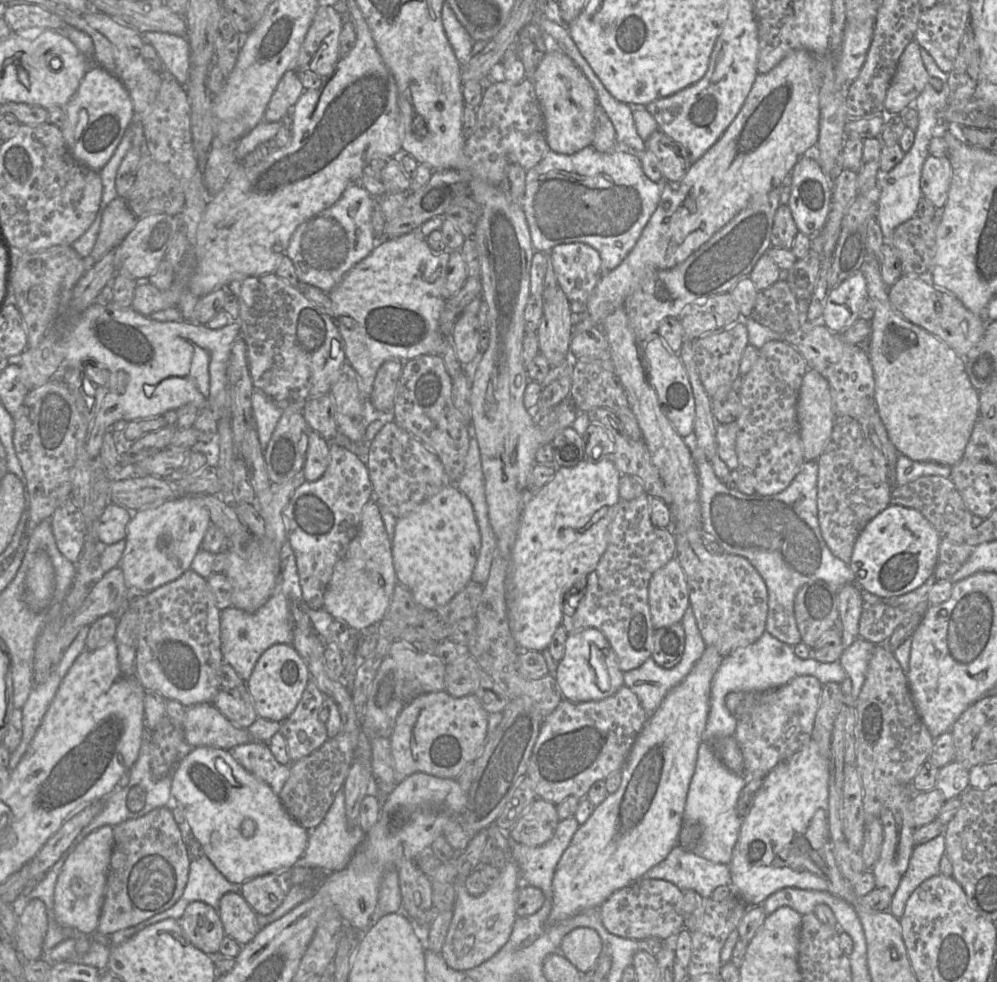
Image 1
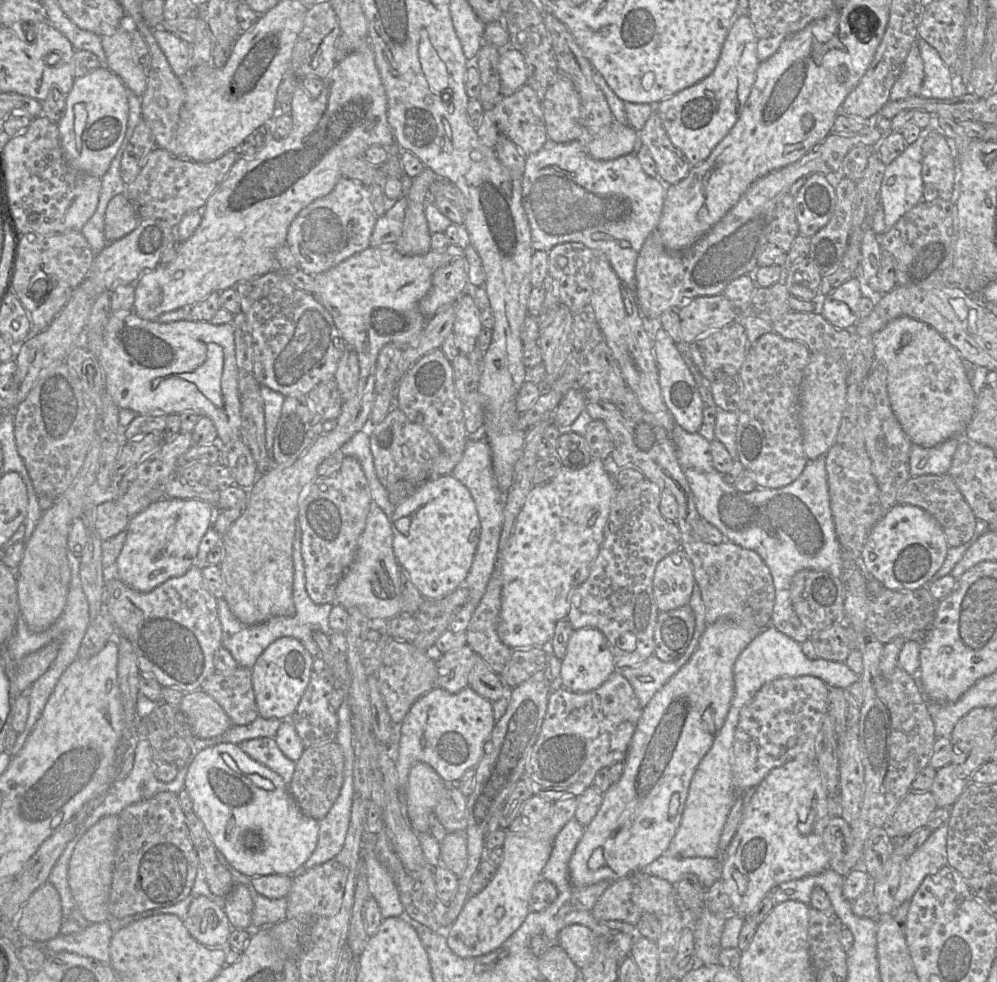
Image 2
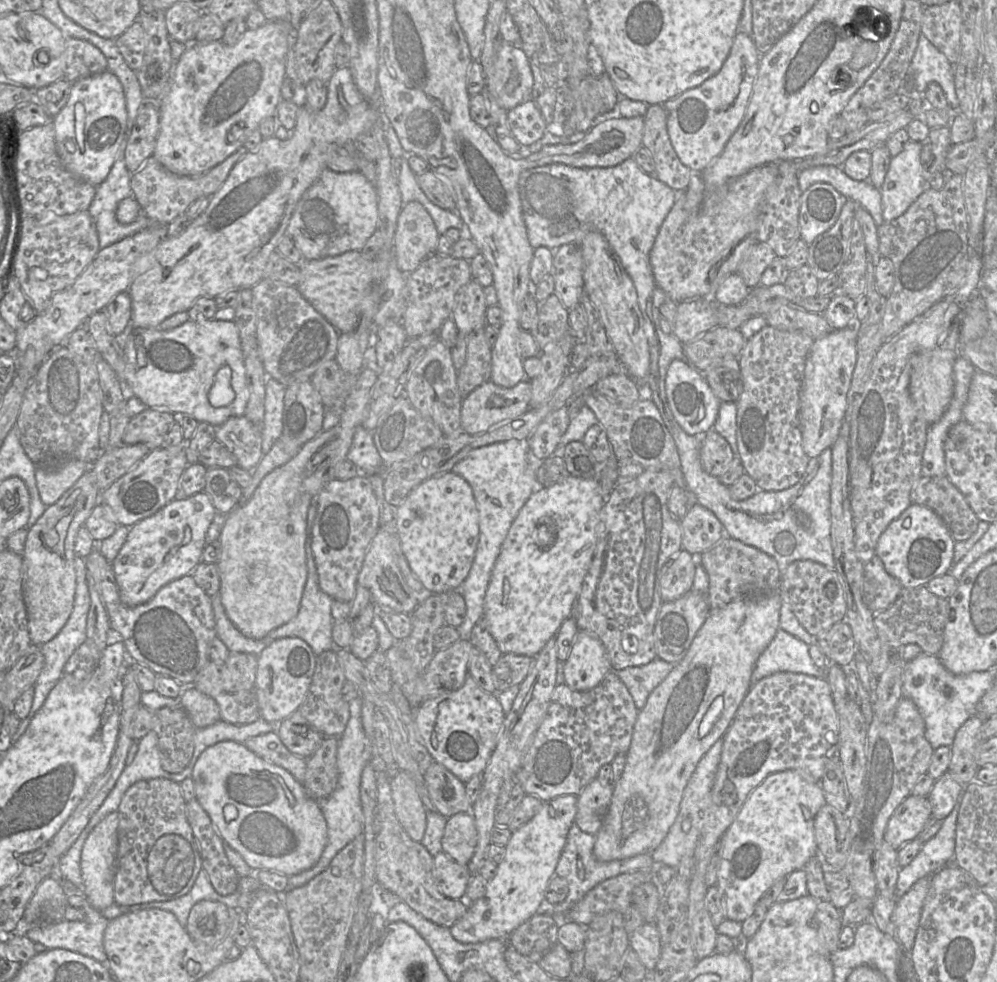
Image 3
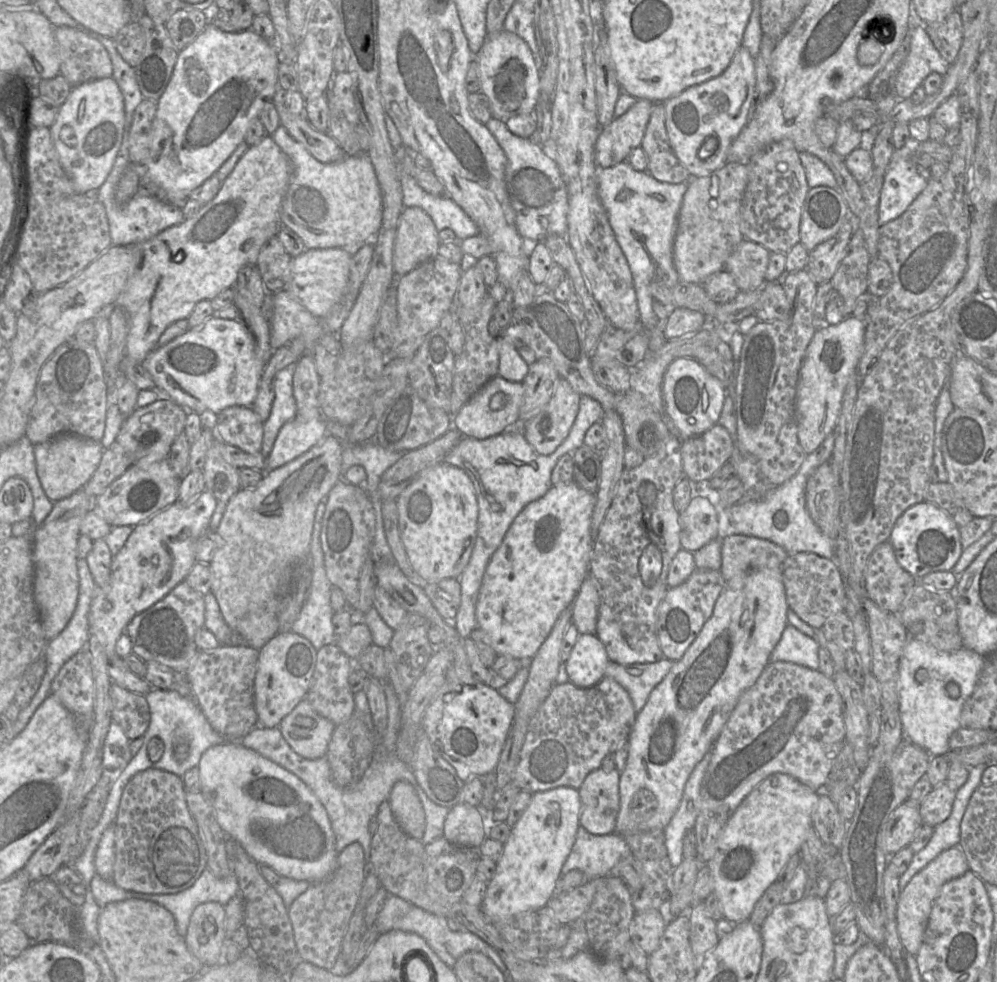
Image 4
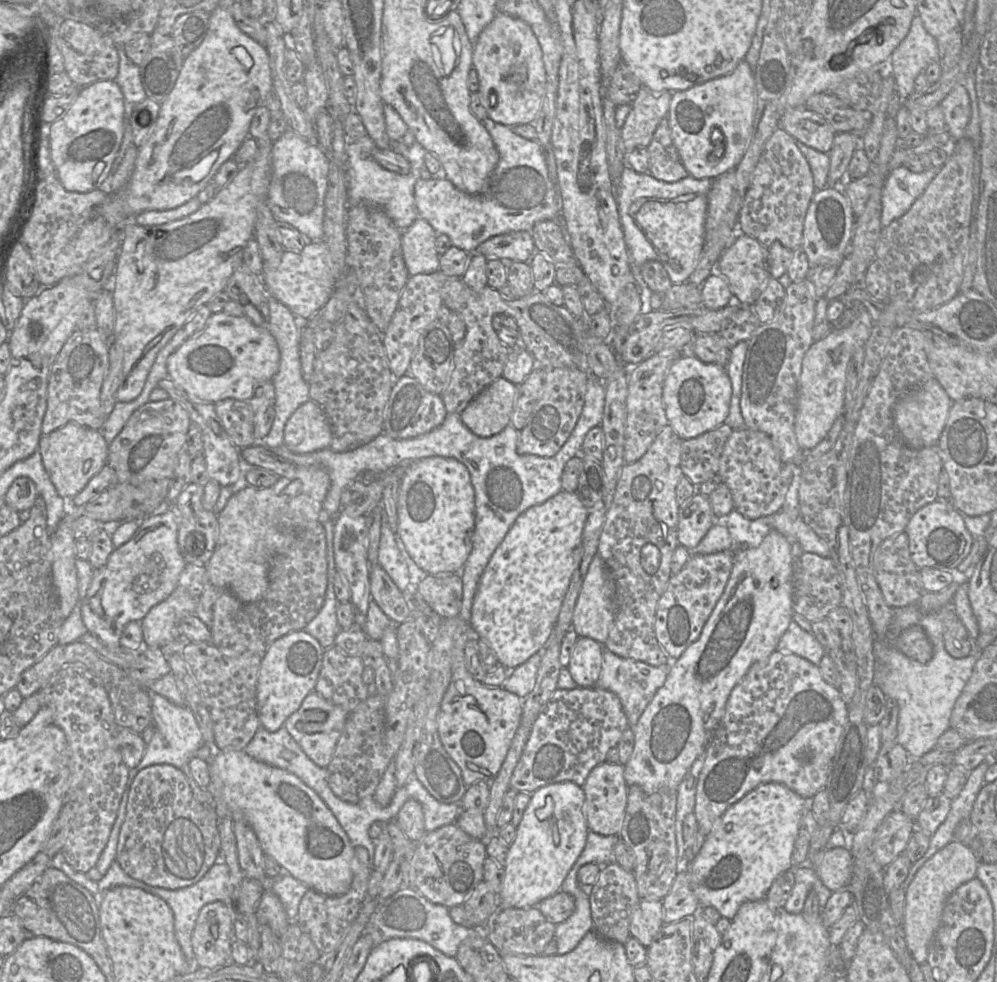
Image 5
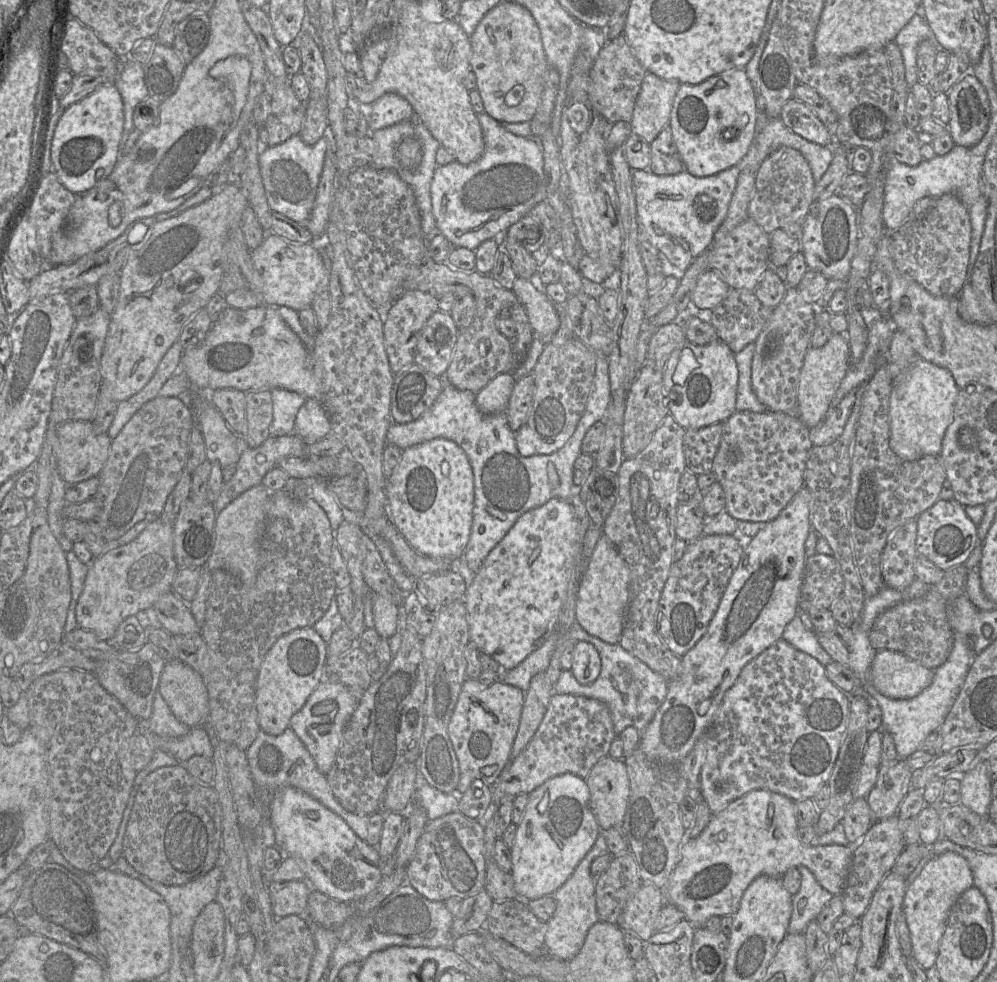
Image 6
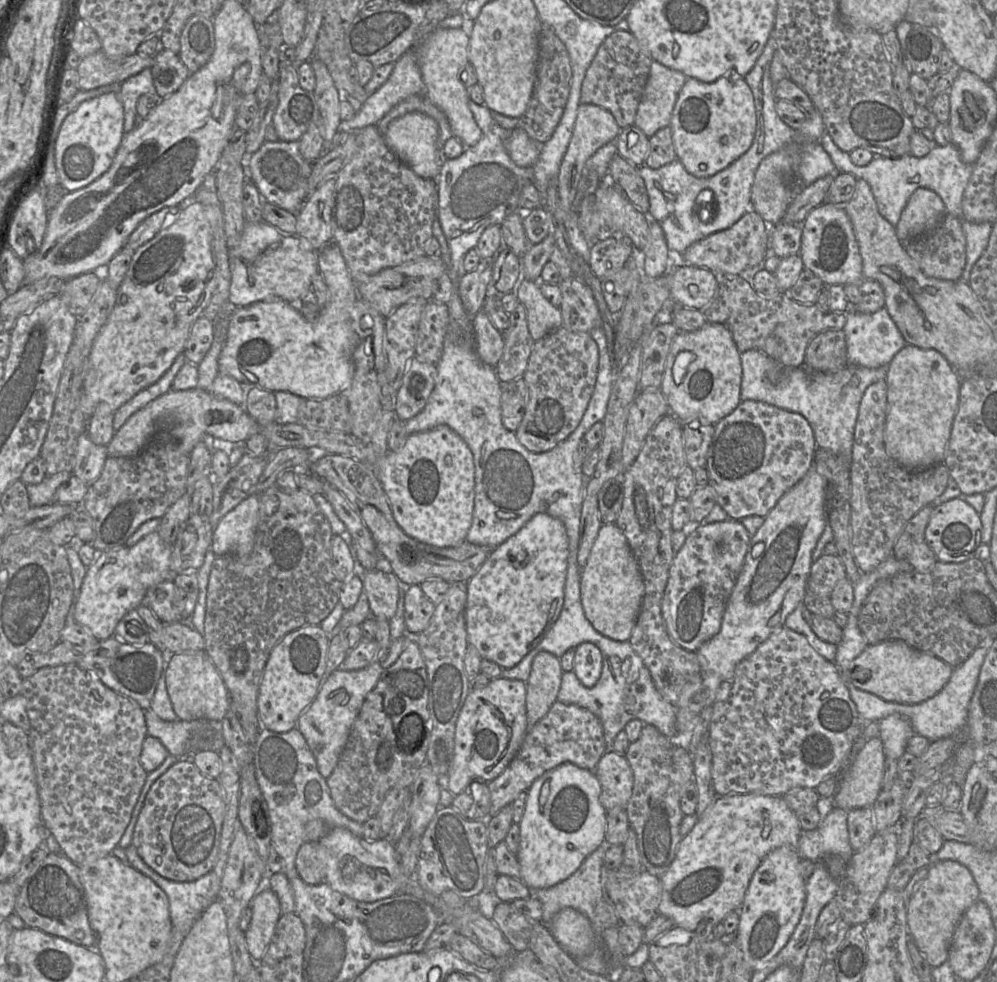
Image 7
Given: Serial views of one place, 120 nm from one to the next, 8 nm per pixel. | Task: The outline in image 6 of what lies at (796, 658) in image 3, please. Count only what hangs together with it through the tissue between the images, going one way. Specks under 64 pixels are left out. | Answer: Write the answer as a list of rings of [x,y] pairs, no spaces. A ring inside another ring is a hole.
[[[798,614],[785,627],[782,639],[796,649],[812,656],[823,666],[834,661],[820,645],[815,631],[807,629]]]

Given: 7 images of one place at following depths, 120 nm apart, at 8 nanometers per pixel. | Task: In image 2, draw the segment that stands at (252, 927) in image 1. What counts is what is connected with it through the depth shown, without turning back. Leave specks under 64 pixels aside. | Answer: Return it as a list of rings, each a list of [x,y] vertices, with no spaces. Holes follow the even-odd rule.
[[[233,885],[225,896],[224,912],[233,929],[252,930],[253,902],[248,886]]]

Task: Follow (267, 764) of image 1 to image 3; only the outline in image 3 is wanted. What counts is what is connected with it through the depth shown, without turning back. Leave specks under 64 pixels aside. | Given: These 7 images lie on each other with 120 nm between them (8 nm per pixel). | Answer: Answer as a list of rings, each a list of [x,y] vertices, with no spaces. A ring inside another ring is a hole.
[[[269,732],[247,739],[244,746],[263,760],[288,771],[302,784],[306,772],[306,760],[292,754],[281,742],[276,732]]]

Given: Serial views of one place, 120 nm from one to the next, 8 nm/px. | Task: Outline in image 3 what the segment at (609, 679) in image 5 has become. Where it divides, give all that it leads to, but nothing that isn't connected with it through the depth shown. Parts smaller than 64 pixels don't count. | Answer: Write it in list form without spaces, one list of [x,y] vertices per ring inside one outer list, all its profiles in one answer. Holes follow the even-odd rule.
[[[655,658],[646,665],[628,667],[615,672],[626,685],[636,708],[641,710],[650,693],[669,675],[674,667],[675,664]]]

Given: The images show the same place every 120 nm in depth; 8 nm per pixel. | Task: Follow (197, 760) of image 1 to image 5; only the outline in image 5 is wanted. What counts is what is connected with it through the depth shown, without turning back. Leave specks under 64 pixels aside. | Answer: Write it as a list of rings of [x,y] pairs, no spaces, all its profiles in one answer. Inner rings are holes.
[[[215,751],[208,764],[210,783],[207,789],[215,799],[218,820],[229,814],[233,821],[245,820],[255,832],[263,853],[273,857],[285,873],[309,889],[326,896],[341,896],[349,890],[353,880],[351,861],[355,847],[334,814],[313,789],[292,773],[259,762],[245,751]]]

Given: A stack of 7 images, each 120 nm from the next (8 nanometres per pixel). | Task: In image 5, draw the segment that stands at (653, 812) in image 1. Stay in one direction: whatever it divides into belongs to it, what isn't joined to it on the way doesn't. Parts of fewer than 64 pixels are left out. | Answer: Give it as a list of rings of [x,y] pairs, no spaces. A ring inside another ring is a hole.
[[[771,530],[761,544],[752,549],[738,550],[735,554],[734,566],[725,586],[724,592],[714,607],[710,617],[702,628],[699,638],[690,644],[677,660],[671,660],[671,666],[664,685],[658,689],[651,702],[647,705],[638,722],[631,727],[634,734],[632,754],[624,766],[624,779],[628,786],[637,785],[645,793],[677,793],[678,787],[694,761],[703,756],[725,712],[726,703],[733,688],[743,679],[750,667],[761,660],[766,660],[775,650],[779,640],[787,630],[792,617],[792,576],[794,560],[791,554],[791,541],[777,530]]]

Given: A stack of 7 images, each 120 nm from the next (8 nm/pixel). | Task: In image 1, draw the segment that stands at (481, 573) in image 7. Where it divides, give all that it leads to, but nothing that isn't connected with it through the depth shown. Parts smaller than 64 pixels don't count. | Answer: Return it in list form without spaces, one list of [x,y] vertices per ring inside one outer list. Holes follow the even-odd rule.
[[[585,457],[573,467],[556,468],[553,479],[527,498],[512,548],[506,590],[508,624],[520,649],[542,652],[549,647],[562,623],[565,594],[585,571],[595,569],[600,561],[609,542],[609,526],[618,511],[621,475],[610,459],[591,462]]]

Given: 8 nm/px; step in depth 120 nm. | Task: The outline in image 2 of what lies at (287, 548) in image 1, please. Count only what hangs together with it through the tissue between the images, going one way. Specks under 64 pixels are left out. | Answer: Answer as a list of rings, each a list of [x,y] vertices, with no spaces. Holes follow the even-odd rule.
[[[297,523],[293,540],[293,602],[296,609],[293,616],[276,616],[259,624],[246,625],[234,616],[223,598],[216,599],[218,616],[222,629],[222,646],[231,653],[237,664],[241,667],[252,669],[261,653],[272,642],[281,637],[292,637],[299,640],[314,658],[319,657],[320,650],[313,640],[312,634],[314,631],[320,631],[328,636],[331,633],[329,614],[334,605],[332,603],[315,604],[306,591],[304,564],[301,556],[301,538],[302,531]]]

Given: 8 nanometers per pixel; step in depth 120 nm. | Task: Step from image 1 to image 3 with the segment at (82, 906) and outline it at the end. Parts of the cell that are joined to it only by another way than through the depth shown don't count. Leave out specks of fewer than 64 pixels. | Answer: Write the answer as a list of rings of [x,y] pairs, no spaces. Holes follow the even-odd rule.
[[[117,812],[108,814],[90,832],[84,842],[80,868],[82,876],[82,889],[88,903],[97,911],[103,911],[114,903],[114,874],[115,861],[118,846],[118,822]]]

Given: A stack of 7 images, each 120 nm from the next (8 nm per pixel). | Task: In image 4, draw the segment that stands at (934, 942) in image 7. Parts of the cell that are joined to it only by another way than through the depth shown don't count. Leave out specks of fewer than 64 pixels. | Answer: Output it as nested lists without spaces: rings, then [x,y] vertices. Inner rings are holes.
[[[954,846],[941,852],[935,859],[919,871],[900,893],[896,910],[897,931],[905,950],[914,956],[917,955],[934,901],[946,882],[962,876],[969,870],[966,856],[961,847]]]

